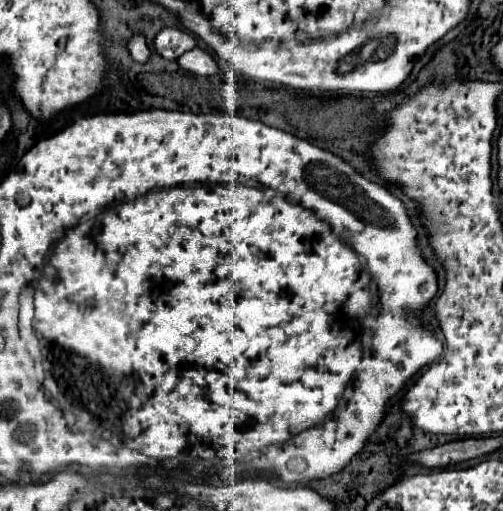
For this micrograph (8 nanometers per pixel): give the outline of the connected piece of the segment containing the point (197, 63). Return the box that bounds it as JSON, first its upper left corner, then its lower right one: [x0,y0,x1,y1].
[177,47,219,75]

